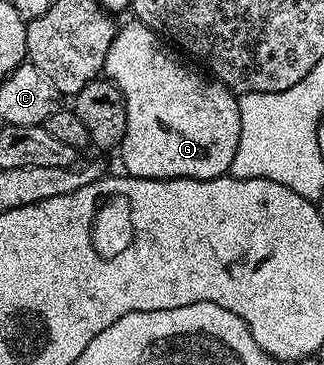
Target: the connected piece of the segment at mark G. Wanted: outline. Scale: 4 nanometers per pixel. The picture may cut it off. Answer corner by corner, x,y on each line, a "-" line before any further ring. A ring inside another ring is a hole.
134,19
128,21
124,29
122,26
116,32
109,47
109,55
103,64
106,80
115,82
127,108
127,130
123,141
117,146
117,154
119,153
124,167
127,168
124,170
132,177
192,177
198,181
230,174
233,155
237,155
237,143
241,135
236,94
222,81
216,81
206,72
198,68
190,69
189,66
174,61
167,54
168,46
154,29

